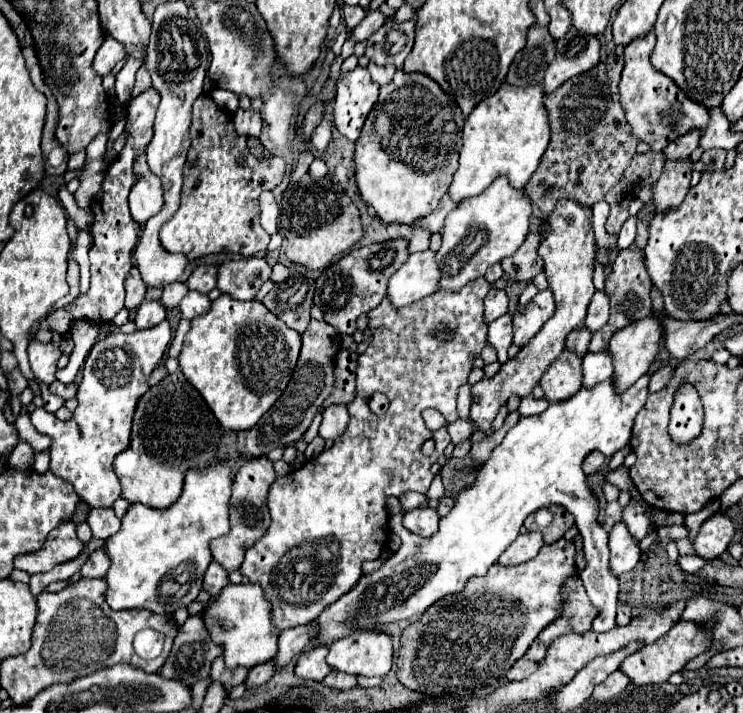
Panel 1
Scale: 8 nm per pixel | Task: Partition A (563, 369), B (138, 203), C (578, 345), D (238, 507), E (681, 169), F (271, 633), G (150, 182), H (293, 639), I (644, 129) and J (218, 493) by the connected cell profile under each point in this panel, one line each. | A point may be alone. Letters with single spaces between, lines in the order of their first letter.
A
B G
C
D
E
F
H
I
J

